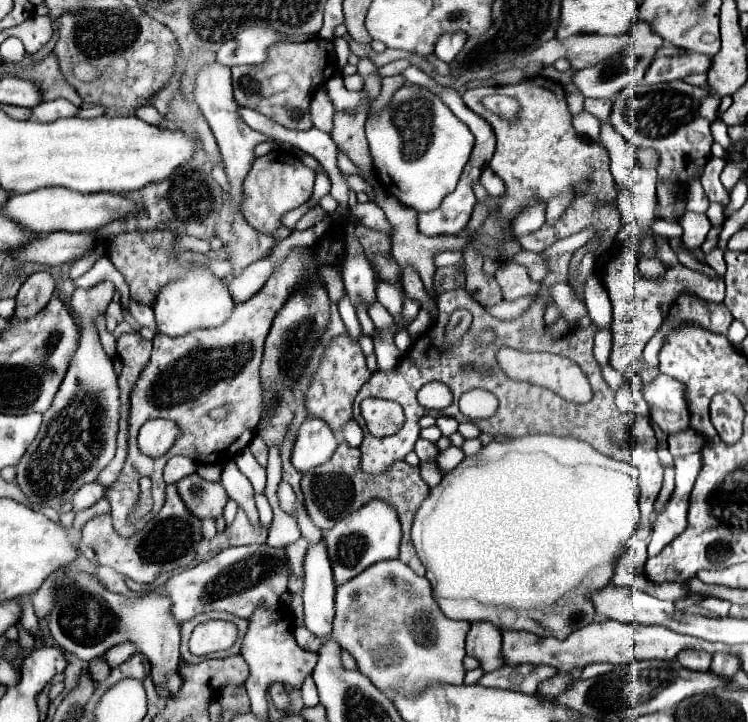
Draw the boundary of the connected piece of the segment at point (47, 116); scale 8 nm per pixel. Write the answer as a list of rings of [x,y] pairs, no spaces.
[[[51,100],[51,102],[41,102],[33,108],[33,116],[31,120],[37,122],[55,122],[59,118],[73,118],[77,116],[79,108],[75,104],[71,104],[69,100]]]

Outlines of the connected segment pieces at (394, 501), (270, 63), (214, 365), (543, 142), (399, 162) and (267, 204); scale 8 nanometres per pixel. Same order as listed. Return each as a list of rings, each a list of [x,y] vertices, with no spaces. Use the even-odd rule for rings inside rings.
[[[347,442],[339,444],[339,448],[335,450],[335,456],[327,462],[321,464],[319,468],[307,472],[301,480],[301,488],[305,494],[305,508],[311,516],[311,520],[321,528],[321,530],[329,530],[331,526],[335,526],[341,516],[347,516],[355,510],[359,510],[363,504],[367,504],[369,500],[385,500],[387,504],[391,504],[397,514],[399,514],[399,522],[403,528],[403,540],[401,540],[401,554],[399,560],[405,562],[415,574],[425,576],[423,572],[423,564],[419,562],[419,558],[415,556],[415,548],[411,544],[411,520],[413,514],[417,512],[419,504],[427,498],[429,494],[429,486],[421,480],[419,476],[419,468],[417,466],[409,466],[407,462],[395,462],[387,472],[379,474],[379,476],[367,476],[361,472],[359,468],[359,448],[351,448]]]
[[[313,38],[301,44],[277,42],[269,48],[267,60],[257,66],[235,66],[233,74],[233,98],[239,106],[253,108],[277,124],[291,130],[313,128],[309,118],[309,102],[319,86],[337,74],[337,56],[331,40]]]
[[[333,222],[333,226],[329,228],[329,232],[323,236],[323,238],[319,238],[317,240],[317,244],[313,246],[313,248],[291,248],[289,250],[289,254],[287,254],[287,258],[277,266],[277,270],[269,276],[269,280],[263,284],[263,288],[257,292],[257,294],[253,294],[247,302],[241,302],[241,304],[237,304],[235,308],[233,308],[233,314],[221,324],[221,326],[217,326],[217,328],[205,328],[205,330],[195,330],[195,332],[191,332],[191,334],[187,334],[187,336],[179,336],[179,338],[171,338],[171,336],[163,336],[163,334],[157,334],[155,336],[155,340],[153,340],[153,356],[151,356],[151,360],[149,360],[149,364],[147,364],[147,368],[141,372],[141,376],[139,376],[139,380],[137,380],[137,384],[135,384],[135,388],[133,388],[133,394],[131,394],[131,420],[129,420],[129,424],[131,424],[131,428],[129,428],[129,454],[127,454],[127,460],[125,460],[125,466],[123,466],[123,470],[121,470],[121,474],[119,474],[119,478],[115,480],[115,484],[111,484],[109,488],[107,488],[107,498],[109,498],[109,502],[111,502],[111,516],[113,516],[113,528],[115,528],[115,532],[119,534],[119,536],[133,536],[137,530],[141,530],[143,528],[143,524],[147,524],[147,518],[143,518],[143,520],[139,520],[137,524],[127,524],[127,518],[129,518],[129,514],[131,514],[131,510],[135,508],[135,504],[137,504],[137,498],[139,498],[139,478],[141,476],[149,476],[151,480],[153,480],[153,500],[155,500],[155,506],[153,506],[153,512],[151,512],[151,516],[155,516],[159,510],[161,510],[161,506],[165,504],[165,480],[163,479],[163,469],[167,461],[175,456],[175,455],[186,455],[191,458],[191,460],[195,460],[195,462],[199,462],[199,464],[225,464],[225,462],[229,462],[231,458],[233,458],[233,454],[237,454],[239,450],[243,450],[247,444],[249,444],[249,440],[255,436],[255,428],[257,428],[257,422],[259,422],[259,404],[261,404],[261,388],[259,388],[259,364],[261,364],[261,356],[263,356],[263,342],[265,342],[265,338],[267,338],[267,334],[269,334],[269,328],[271,328],[271,324],[273,324],[273,318],[277,316],[277,312],[285,306],[285,302],[291,298],[291,294],[299,288],[299,286],[303,286],[303,284],[307,284],[307,282],[323,282],[323,276],[321,276],[321,272],[323,272],[323,268],[337,268],[337,270],[341,270],[341,266],[343,266],[343,262],[345,262],[345,252],[347,252],[347,244],[345,244],[345,226],[347,226],[347,222],[343,222],[343,224],[339,224],[339,222]],[[219,406],[227,406],[229,408],[229,412],[227,412],[227,416],[223,418],[223,420],[211,420],[209,416],[207,416],[207,412],[211,410],[211,408],[219,408]],[[151,418],[167,418],[167,420],[173,420],[177,426],[179,426],[179,430],[181,430],[180,436],[175,441],[172,448],[164,455],[159,456],[159,458],[149,458],[149,456],[143,456],[141,454],[141,450],[137,448],[137,432],[139,432],[139,428],[147,422],[147,420],[151,420]]]
[[[527,78],[513,86],[485,86],[467,90],[463,94],[463,102],[493,126],[497,136],[497,150],[491,160],[491,168],[505,182],[507,190],[501,198],[489,200],[491,206],[477,200],[465,230],[503,242],[503,230],[511,226],[511,220],[523,208],[539,204],[539,200],[549,202],[551,198],[565,192],[571,192],[573,196],[587,194],[599,202],[603,200],[603,204],[617,200],[619,190],[609,172],[609,152],[601,144],[587,142],[575,132],[561,84],[547,78]],[[491,94],[511,96],[519,102],[521,110],[515,120],[509,122],[481,104],[481,100]]]
[[[405,86],[399,88],[393,100],[389,102],[389,106],[379,116],[367,120],[365,132],[367,132],[367,142],[379,182],[403,206],[413,208],[419,214],[439,208],[443,198],[455,190],[463,166],[467,164],[475,144],[471,130],[441,102],[439,96],[435,96],[425,88],[405,88]]]
[[[275,148],[273,152],[259,156],[245,180],[245,192],[247,192],[247,200],[243,202],[245,220],[255,230],[271,236],[271,232],[281,226],[281,216],[285,212],[305,204],[311,198],[313,182],[315,182],[315,172],[303,166],[303,162],[297,156],[289,156],[287,150],[283,148]]]

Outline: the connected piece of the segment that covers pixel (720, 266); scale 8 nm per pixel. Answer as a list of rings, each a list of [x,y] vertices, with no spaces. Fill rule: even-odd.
[[[713,248],[709,254],[705,254],[705,262],[707,262],[707,266],[713,268],[719,276],[723,276],[725,270],[727,270],[725,260],[723,260],[723,254],[725,254],[725,252],[723,252],[721,248]]]

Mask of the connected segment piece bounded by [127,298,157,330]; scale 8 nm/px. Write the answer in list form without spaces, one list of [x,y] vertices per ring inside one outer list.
[[[129,298],[129,312],[131,312],[131,316],[141,324],[141,326],[147,326],[147,328],[151,328],[151,330],[157,330],[155,328],[155,318],[153,318],[153,310],[151,310],[151,306],[147,306],[147,304],[141,304],[141,302],[137,302],[135,298]]]

